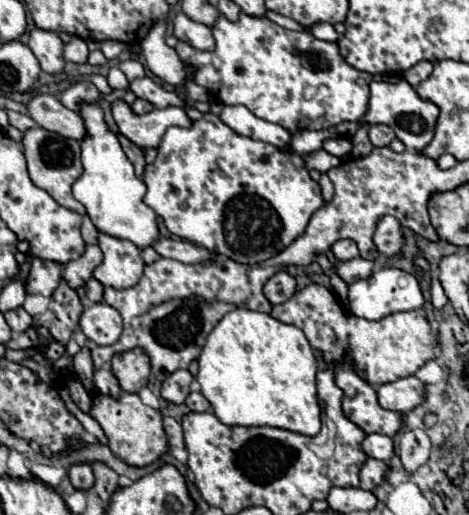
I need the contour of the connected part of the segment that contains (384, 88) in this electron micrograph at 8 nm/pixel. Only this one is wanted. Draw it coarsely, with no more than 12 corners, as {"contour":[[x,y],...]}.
{"contour":[[407,80],[371,82],[361,122],[387,124],[407,150],[435,136],[439,106]]}

